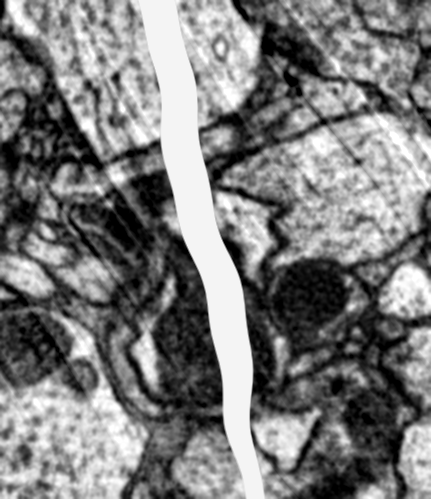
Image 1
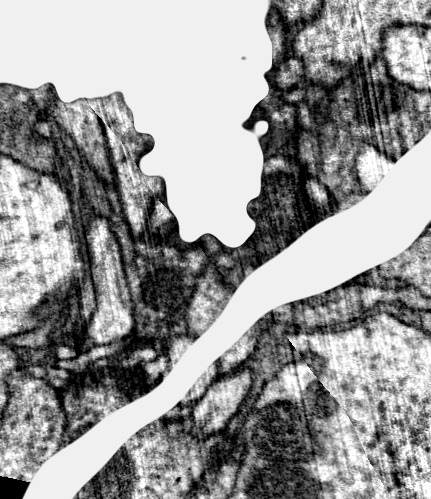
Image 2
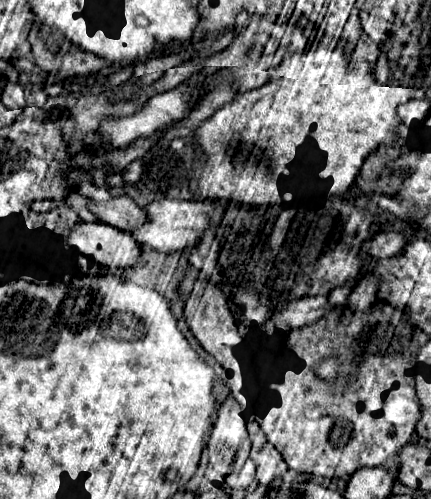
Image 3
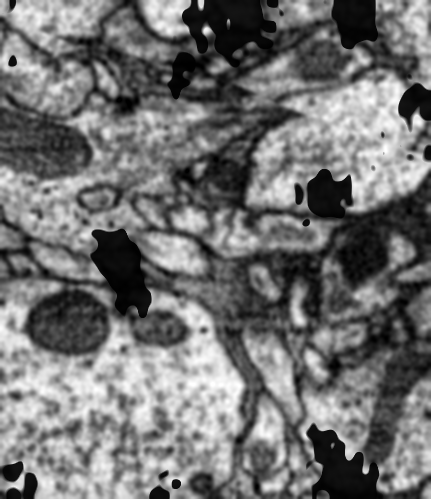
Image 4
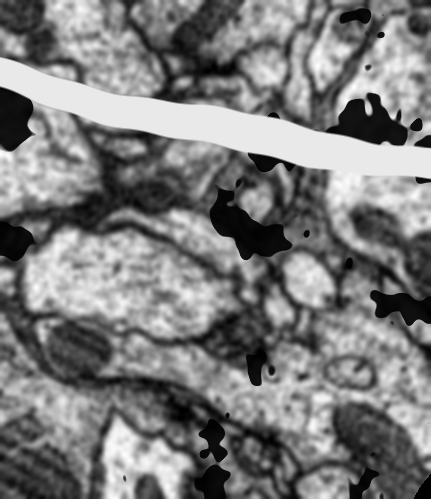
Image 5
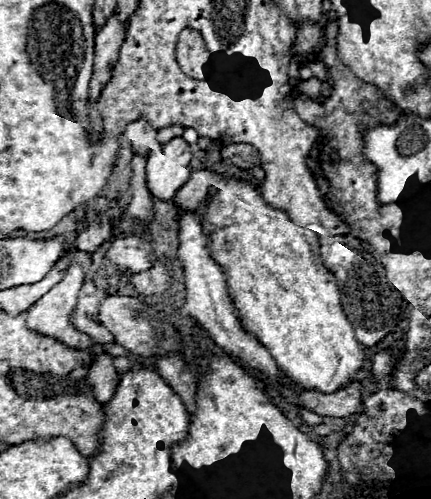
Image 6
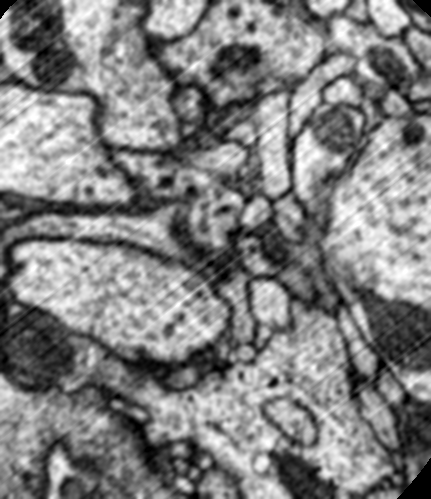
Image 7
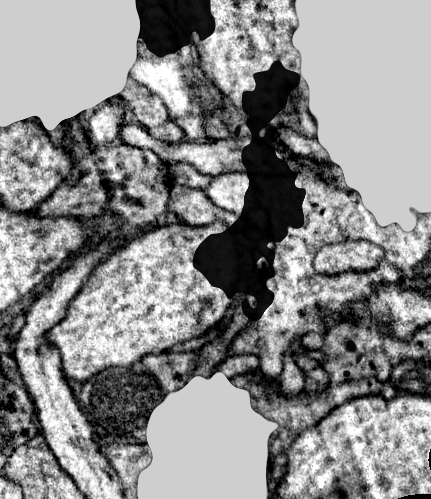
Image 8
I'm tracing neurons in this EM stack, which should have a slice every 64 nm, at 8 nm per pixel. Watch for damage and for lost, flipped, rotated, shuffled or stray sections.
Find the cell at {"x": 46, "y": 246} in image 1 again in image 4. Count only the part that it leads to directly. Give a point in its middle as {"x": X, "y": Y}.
{"x": 191, "y": 219}

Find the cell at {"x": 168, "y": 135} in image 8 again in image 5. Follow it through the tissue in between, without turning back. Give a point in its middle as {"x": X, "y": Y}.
{"x": 256, "y": 200}

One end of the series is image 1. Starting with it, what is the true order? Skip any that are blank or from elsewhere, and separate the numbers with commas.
1, 2, 3, 4, 5, 6, 7, 8

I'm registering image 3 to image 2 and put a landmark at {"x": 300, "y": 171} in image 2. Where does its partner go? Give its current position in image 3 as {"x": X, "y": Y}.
{"x": 294, "y": 303}

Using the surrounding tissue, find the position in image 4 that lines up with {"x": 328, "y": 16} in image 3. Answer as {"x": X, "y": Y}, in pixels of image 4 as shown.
{"x": 402, "y": 28}

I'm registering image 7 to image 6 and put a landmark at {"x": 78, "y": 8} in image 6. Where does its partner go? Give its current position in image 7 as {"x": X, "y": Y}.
{"x": 413, "y": 379}

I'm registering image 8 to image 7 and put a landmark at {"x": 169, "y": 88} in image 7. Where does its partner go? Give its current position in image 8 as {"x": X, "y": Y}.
{"x": 13, "y": 134}

